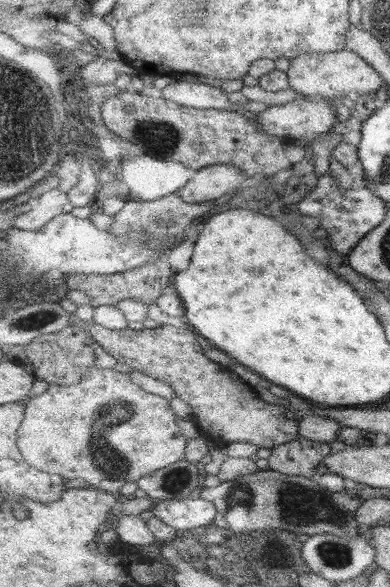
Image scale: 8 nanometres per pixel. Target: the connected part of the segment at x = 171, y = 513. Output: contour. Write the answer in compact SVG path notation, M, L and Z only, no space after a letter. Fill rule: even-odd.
M201 496L197 499L181 498L164 500L153 508L154 516L177 531L208 528L216 519L218 508Z

